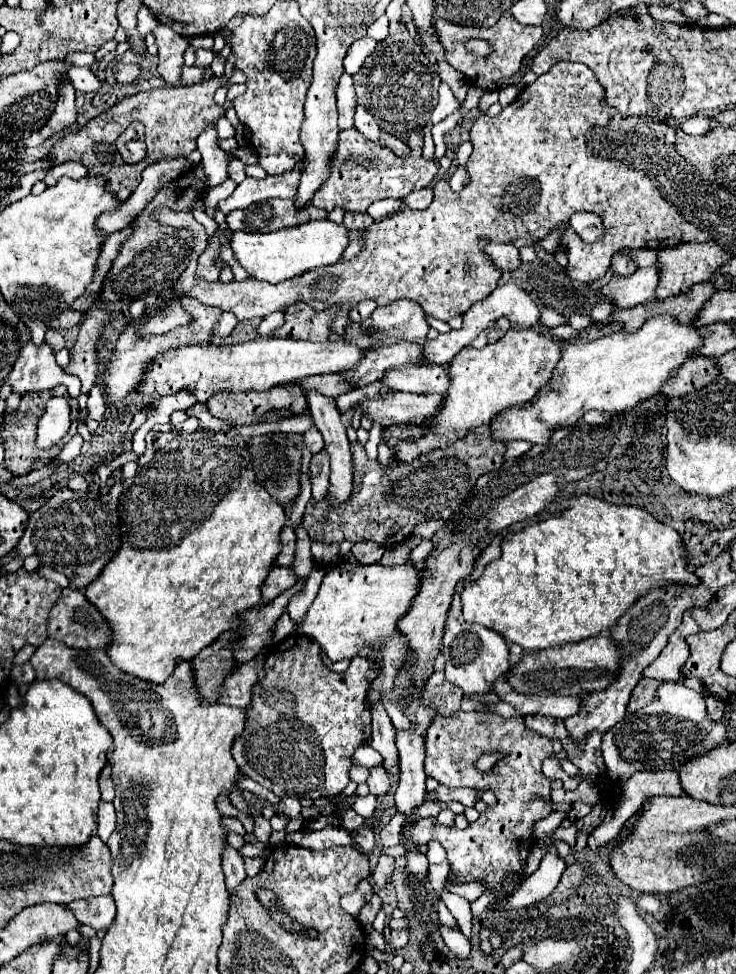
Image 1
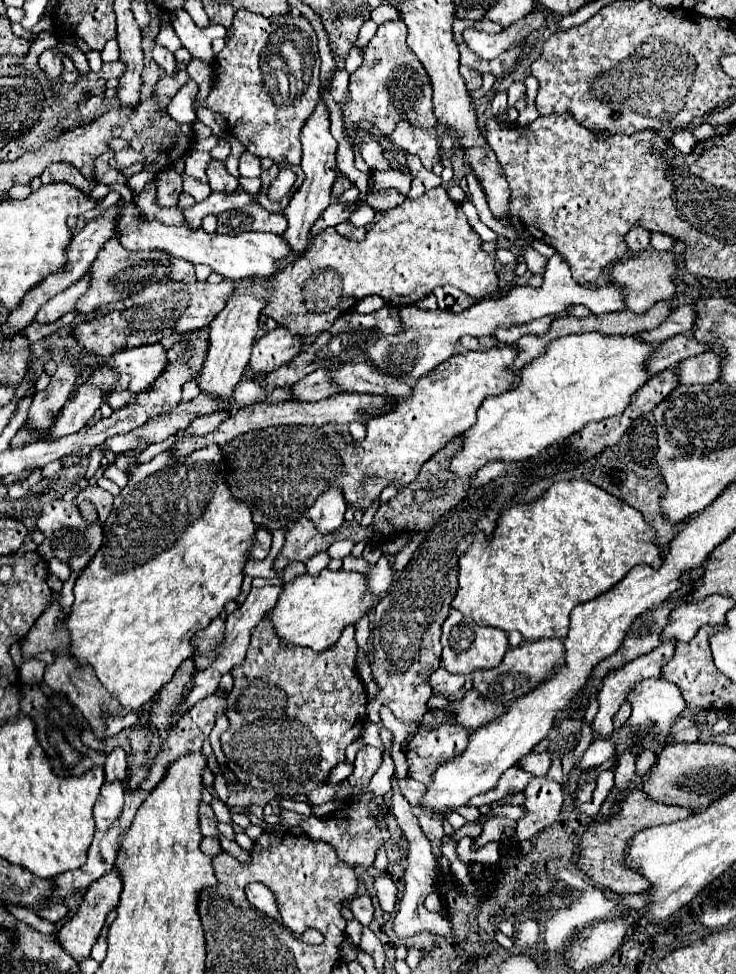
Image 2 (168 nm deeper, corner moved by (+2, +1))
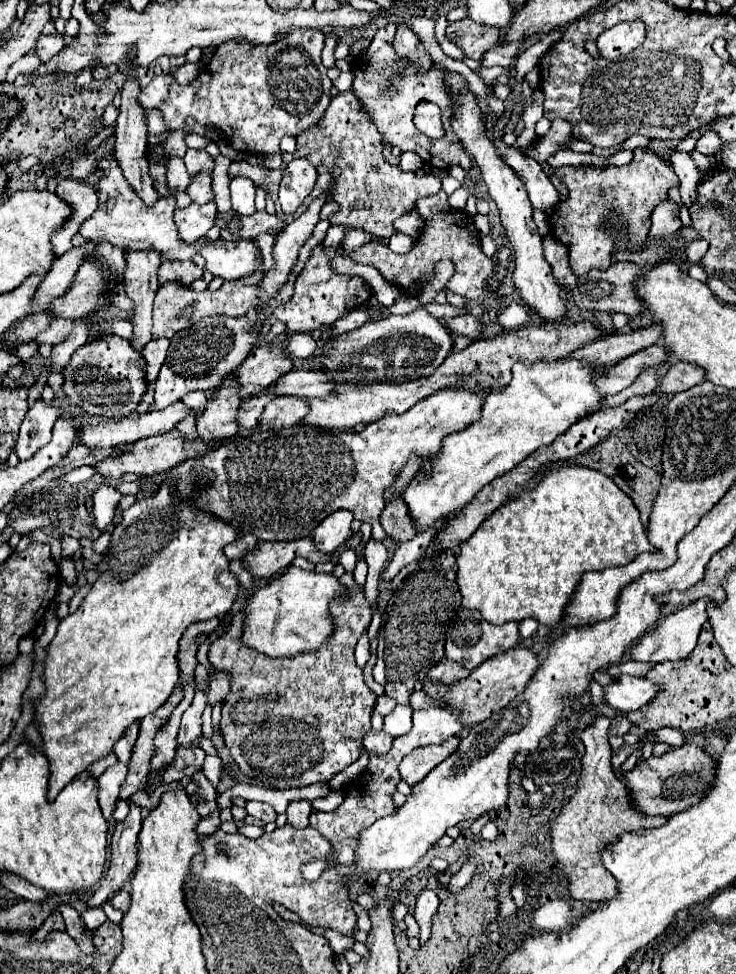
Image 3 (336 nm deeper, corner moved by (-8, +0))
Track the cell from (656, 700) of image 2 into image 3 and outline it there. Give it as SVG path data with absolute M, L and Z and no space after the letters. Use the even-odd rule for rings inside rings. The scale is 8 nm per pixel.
M621 675L605 689L605 701L609 701L613 709L637 711L639 707L645 707L647 703L651 703L657 691L659 689L655 687L655 683L651 683L645 677Z

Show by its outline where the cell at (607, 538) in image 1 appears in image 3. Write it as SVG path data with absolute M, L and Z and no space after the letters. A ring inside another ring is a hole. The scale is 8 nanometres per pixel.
M561 465L547 473L533 491L521 493L515 501L499 507L463 541L457 555L457 583L463 607L479 611L491 625L505 625L509 621L521 623L531 617L553 631L565 621L565 609L587 571L627 565L645 551L653 553L653 545L647 539L647 529L631 499L599 471L579 465Z

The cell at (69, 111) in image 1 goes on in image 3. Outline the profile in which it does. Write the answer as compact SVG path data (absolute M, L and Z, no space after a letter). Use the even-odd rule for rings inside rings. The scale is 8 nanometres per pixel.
M53 33L53 35L41 35L37 41L37 55L41 57L41 61L51 61L55 57L55 53L59 53L65 47L63 35Z

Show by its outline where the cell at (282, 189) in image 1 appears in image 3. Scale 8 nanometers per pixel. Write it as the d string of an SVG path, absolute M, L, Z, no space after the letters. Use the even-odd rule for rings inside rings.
M209 201L205 205L191 203L185 209L177 209L175 223L179 229L179 237L187 243L193 243L215 225L215 201Z

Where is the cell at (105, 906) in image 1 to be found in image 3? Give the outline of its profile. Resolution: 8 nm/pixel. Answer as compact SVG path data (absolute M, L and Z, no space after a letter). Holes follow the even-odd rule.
M59 911L51 913L51 915L43 921L43 925L33 933L33 937L39 939L39 941L43 941L49 931L65 931L65 921L63 921L63 917L61 917Z

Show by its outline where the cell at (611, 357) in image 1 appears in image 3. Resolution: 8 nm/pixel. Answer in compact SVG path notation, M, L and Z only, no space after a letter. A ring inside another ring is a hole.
M565 357L565 359L541 359L533 365L521 365L515 363L513 367L513 379L505 389L491 391L491 395L483 403L481 419L469 425L461 433L451 433L443 439L443 451L433 457L431 463L423 465L423 471L417 473L417 477L405 487L403 501L409 505L409 513L415 519L417 529L431 527L439 517L449 515L451 511L459 511L465 507L487 483L501 477L503 473L517 467L523 459L527 459L533 451L537 451L543 445L551 445L563 431L567 431L573 423L583 419L589 413L595 413L603 405L603 395L595 391L595 375L603 375L607 371L605 365L597 365L591 361L583 361L577 357ZM433 467L431 477L425 477L425 471Z

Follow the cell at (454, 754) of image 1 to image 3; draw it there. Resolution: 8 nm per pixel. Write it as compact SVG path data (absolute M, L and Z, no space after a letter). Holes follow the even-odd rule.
M453 735L451 739L443 741L441 745L429 745L429 747L419 747L419 749L411 751L399 765L401 779L413 787L431 769L435 769L443 759L447 759L447 755L451 755L451 751L455 751L457 745L459 745L459 737Z

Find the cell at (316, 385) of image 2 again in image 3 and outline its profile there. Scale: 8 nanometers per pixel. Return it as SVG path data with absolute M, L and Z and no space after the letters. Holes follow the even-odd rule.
M279 395L271 403L267 403L259 423L263 429L281 429L291 427L303 419L307 413L307 399L299 395Z

